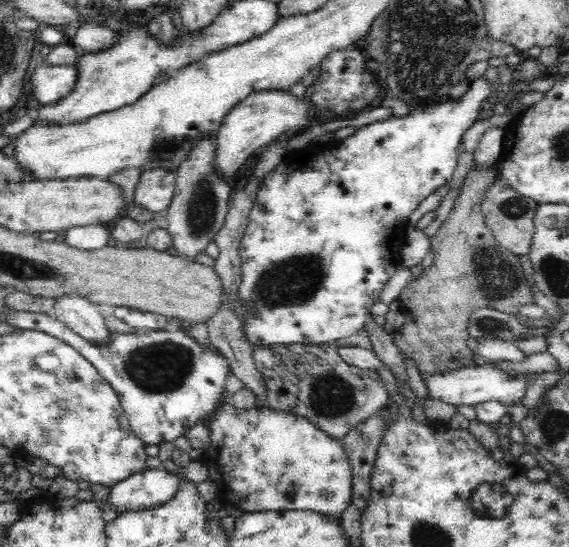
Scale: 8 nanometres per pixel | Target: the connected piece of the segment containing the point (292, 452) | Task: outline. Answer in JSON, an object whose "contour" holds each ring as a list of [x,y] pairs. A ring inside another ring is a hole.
{"contour":[[[225,396],[220,404],[205,416],[203,424],[208,429],[208,448],[200,457],[208,470],[208,480],[216,485],[222,496],[244,513],[264,511],[318,511],[339,517],[351,503],[351,467],[342,449],[343,439],[333,439],[316,428],[311,420],[293,412],[275,409],[268,403],[240,410]]]}

